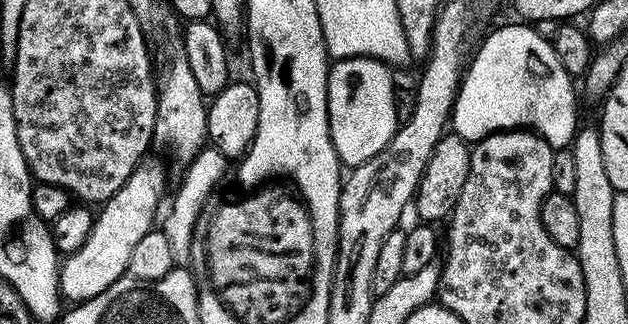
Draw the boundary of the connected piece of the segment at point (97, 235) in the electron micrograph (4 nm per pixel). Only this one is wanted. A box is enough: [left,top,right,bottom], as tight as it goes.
[60,161,167,304]

